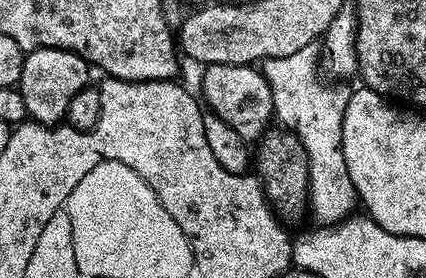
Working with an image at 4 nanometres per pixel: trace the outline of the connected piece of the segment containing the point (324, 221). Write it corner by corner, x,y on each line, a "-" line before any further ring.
314,44
286,58
271,58
262,62
261,72
271,89
274,116
277,121
279,119
278,124
295,134
306,149
310,167
309,213
316,224
324,226
350,218
356,212
359,200
353,179
349,176
348,164
345,163
343,145
345,107
353,91
345,83
325,85
318,81
320,59
320,46

